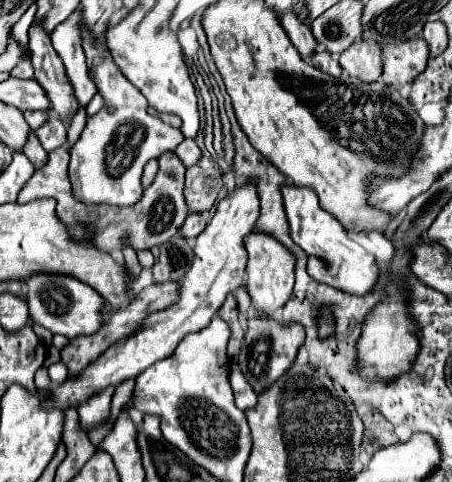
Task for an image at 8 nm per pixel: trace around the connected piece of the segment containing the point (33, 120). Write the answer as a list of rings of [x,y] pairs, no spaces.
[[[26,111],[24,112],[25,120],[28,125],[35,131],[39,125],[43,125],[47,121],[49,111]]]

